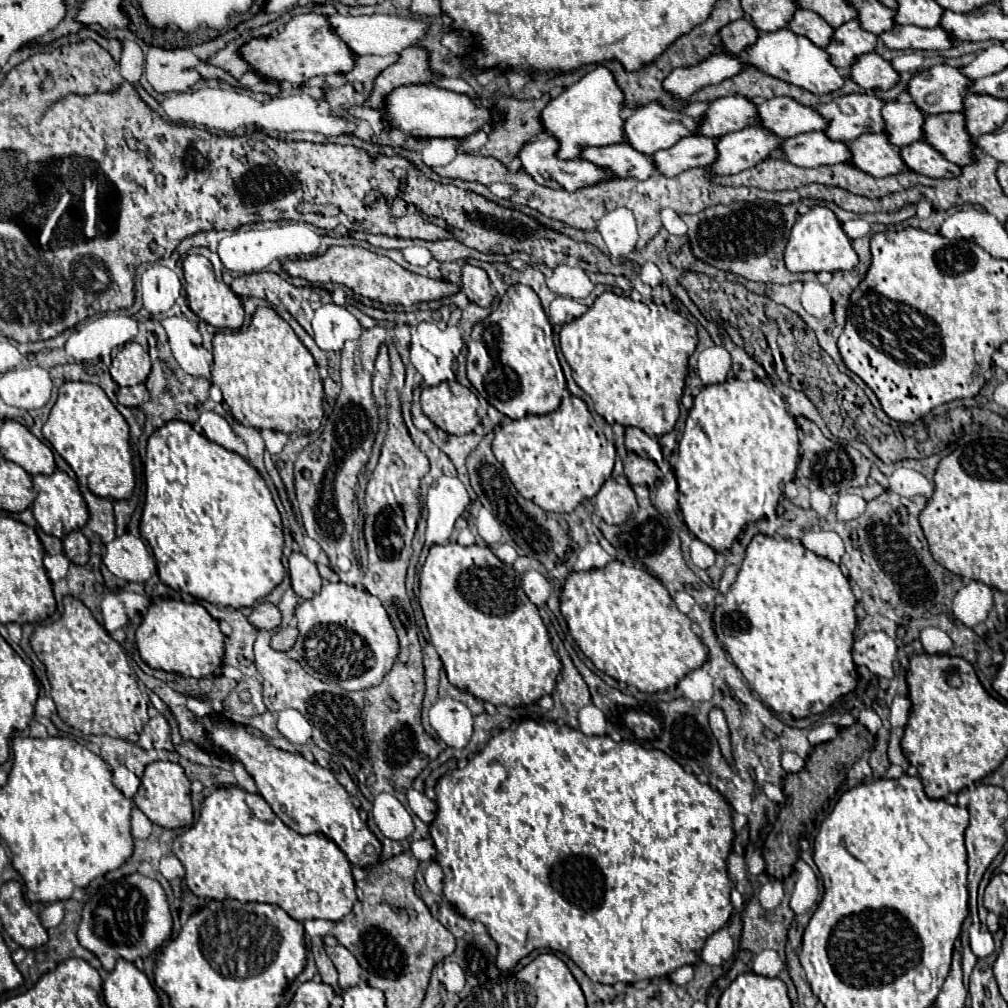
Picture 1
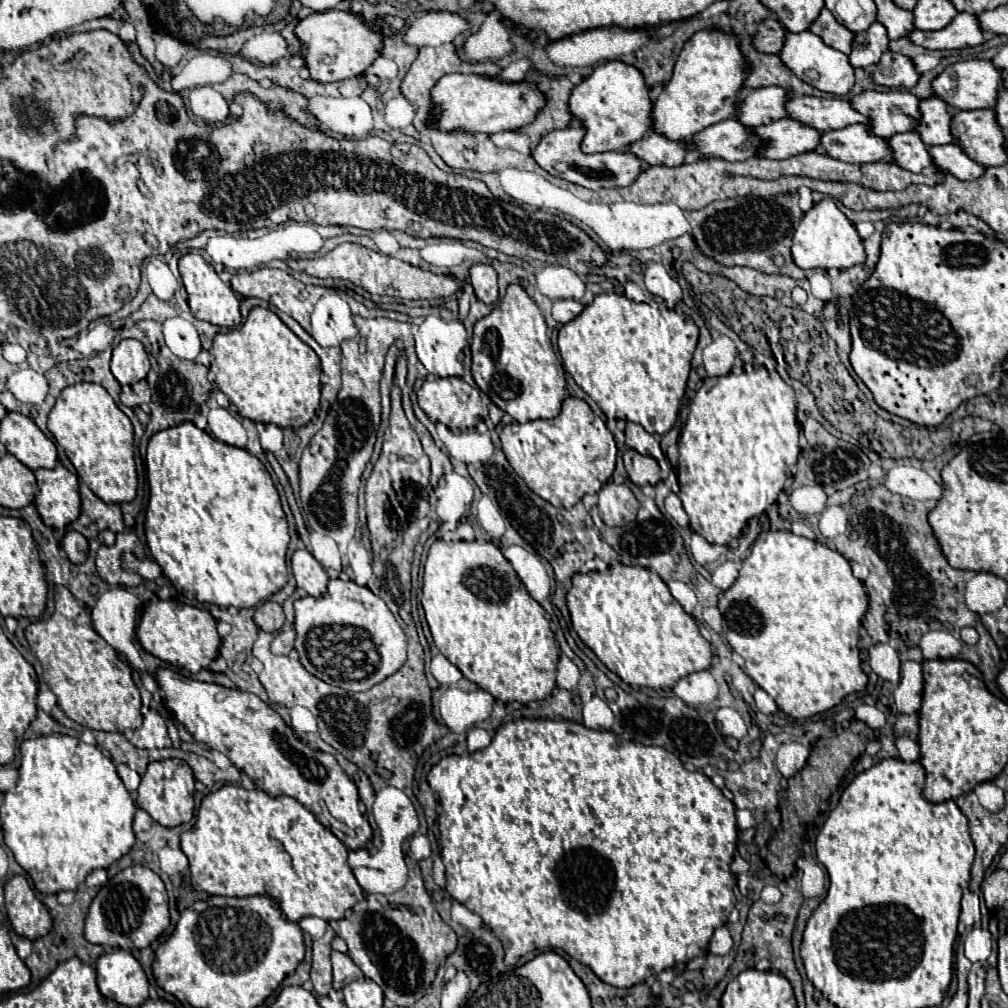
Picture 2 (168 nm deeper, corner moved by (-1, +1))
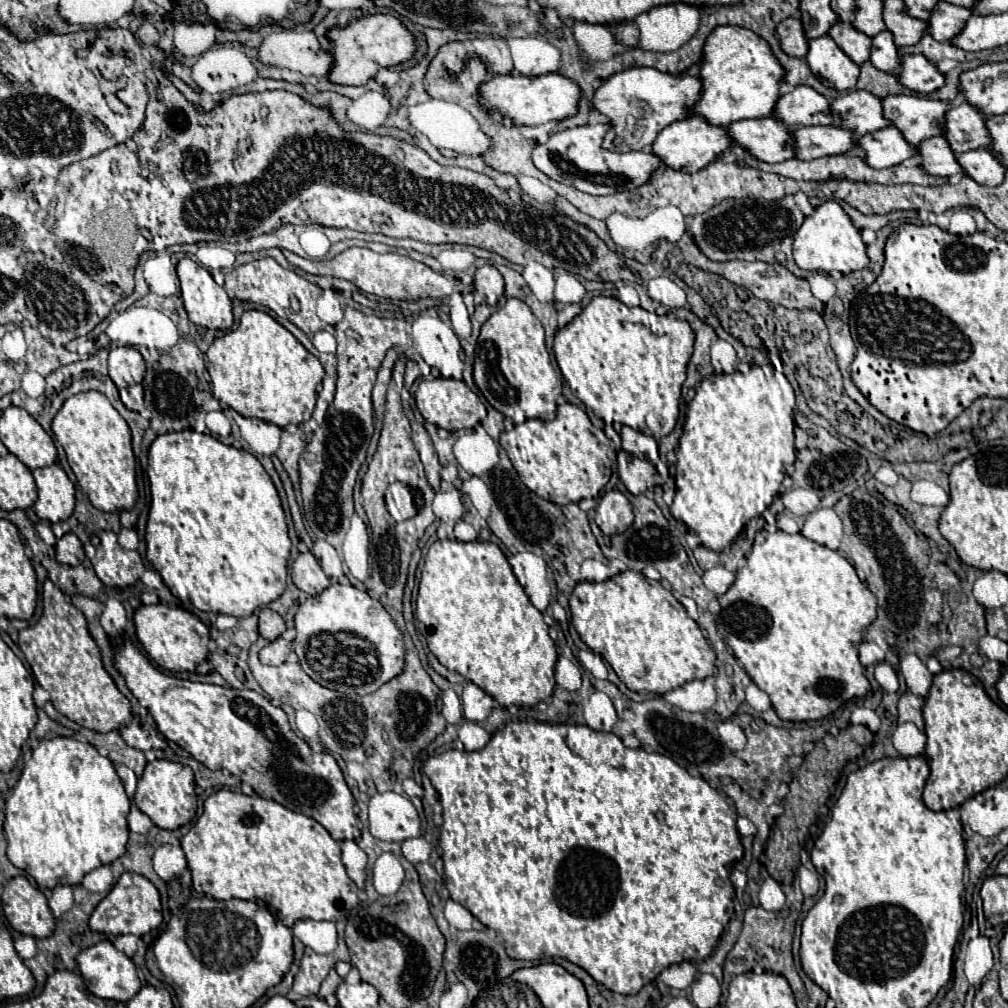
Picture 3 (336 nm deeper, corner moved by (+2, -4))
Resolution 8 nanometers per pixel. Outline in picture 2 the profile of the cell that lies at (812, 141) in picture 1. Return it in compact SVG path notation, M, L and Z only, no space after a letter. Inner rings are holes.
M853 124L841 130L821 132L819 146L831 158L841 158L841 162L879 162L891 156L891 150L883 138L867 132L867 126Z

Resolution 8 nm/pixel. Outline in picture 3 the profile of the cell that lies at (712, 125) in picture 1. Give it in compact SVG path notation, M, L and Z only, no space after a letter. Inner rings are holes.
M800 85L794 91L784 93L776 103L774 117L784 121L788 127L834 123L830 111L830 99L806 85Z

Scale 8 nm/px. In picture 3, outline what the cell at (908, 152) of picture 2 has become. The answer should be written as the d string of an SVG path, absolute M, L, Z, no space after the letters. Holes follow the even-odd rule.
M930 137L924 139L918 145L920 157L922 157L922 167L936 177L952 177L960 175L962 167L956 159L956 153L952 151L948 139L944 137Z

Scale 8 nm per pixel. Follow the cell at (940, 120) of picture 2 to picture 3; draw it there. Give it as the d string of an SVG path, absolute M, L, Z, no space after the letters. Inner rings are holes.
M964 101L946 113L946 139L960 155L972 149L990 147L990 131L986 131L986 115L972 103Z

